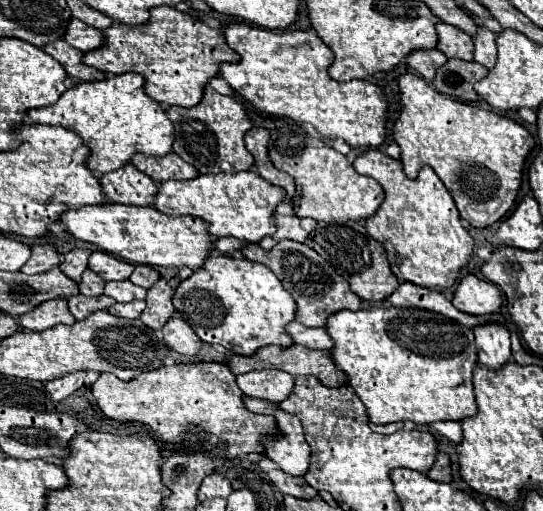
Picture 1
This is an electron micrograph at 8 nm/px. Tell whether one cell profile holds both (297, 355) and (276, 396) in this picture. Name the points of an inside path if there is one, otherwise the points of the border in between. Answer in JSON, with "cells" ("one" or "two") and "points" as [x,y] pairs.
{"cells":"two","points":[[236,376],[244,373],[249,373],[250,371],[255,370],[280,370],[285,371],[286,373],[290,373],[290,375],[294,376],[295,378]]}

